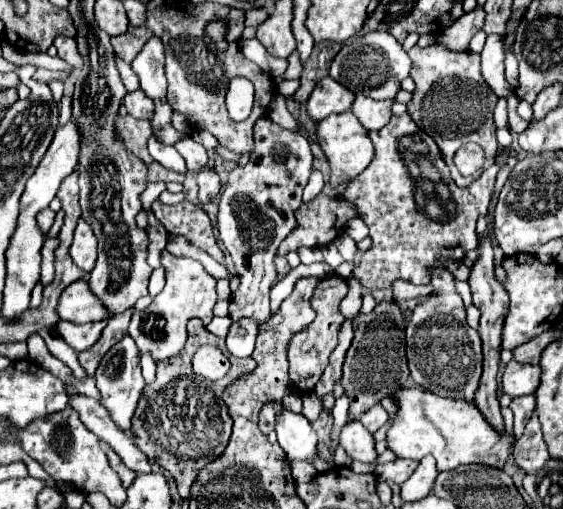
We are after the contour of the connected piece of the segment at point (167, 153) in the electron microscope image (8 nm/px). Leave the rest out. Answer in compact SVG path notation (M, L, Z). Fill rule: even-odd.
M150 137L148 141L148 151L152 155L154 161L162 163L166 169L174 169L178 173L186 173L186 163L180 157L180 153L176 153L174 145L160 145L160 141L156 141L156 137Z

